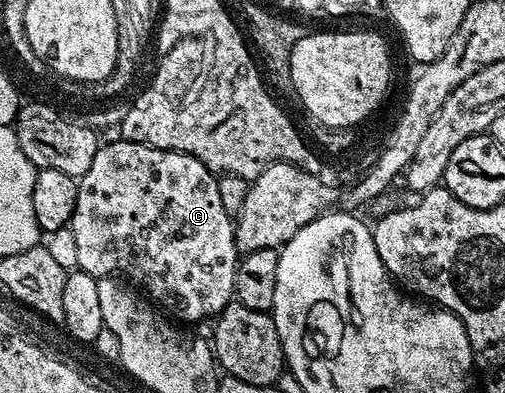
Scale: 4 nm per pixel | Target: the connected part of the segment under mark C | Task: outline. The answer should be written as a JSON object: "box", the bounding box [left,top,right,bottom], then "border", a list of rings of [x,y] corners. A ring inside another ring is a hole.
{"box":[68,138,240,321],"border":[[[121,138],[115,140],[115,144],[103,143],[99,147],[92,166],[78,180],[76,210],[68,225],[76,240],[77,267],[95,278],[115,274],[125,278],[175,321],[209,321],[217,317],[235,299],[234,279],[240,253],[234,241],[235,221],[224,202],[220,202],[215,173],[195,156],[183,152],[149,148],[147,144],[133,144]]]}

